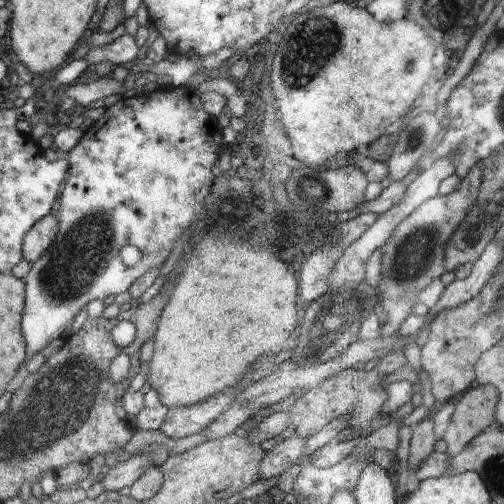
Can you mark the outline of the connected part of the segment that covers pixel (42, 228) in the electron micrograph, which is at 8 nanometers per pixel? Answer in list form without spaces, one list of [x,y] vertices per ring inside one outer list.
[[[55,214],[43,216],[25,234],[24,251],[25,260],[30,264],[51,248],[56,233],[58,232],[58,221]]]

